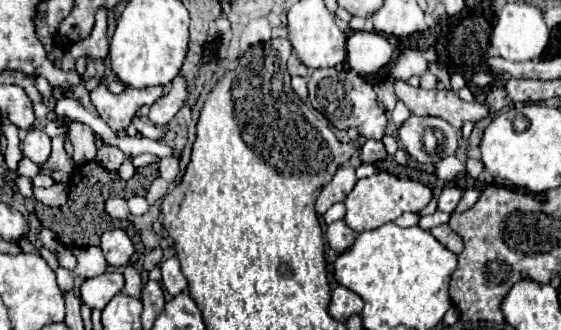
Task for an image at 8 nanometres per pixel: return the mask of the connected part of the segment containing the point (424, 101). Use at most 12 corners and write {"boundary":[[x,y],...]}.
{"boundary":[[395,82],[397,98],[415,116],[451,126],[479,122],[489,108],[463,102],[451,90]]}

